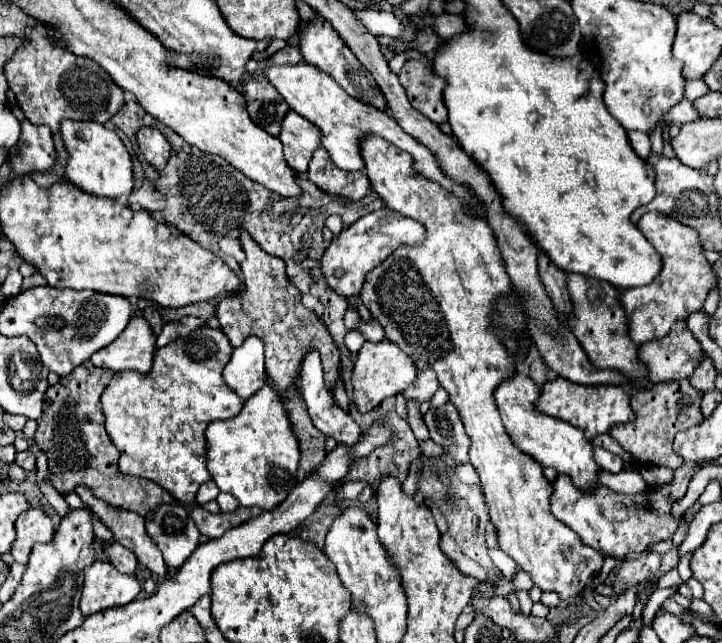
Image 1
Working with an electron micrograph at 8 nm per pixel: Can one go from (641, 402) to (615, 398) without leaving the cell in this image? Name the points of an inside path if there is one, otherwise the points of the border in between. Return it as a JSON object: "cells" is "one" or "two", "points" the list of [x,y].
{"cells":"two","points":[[609,433],[609,431],[616,424],[630,423],[635,420],[634,411],[630,406],[631,394]]}

